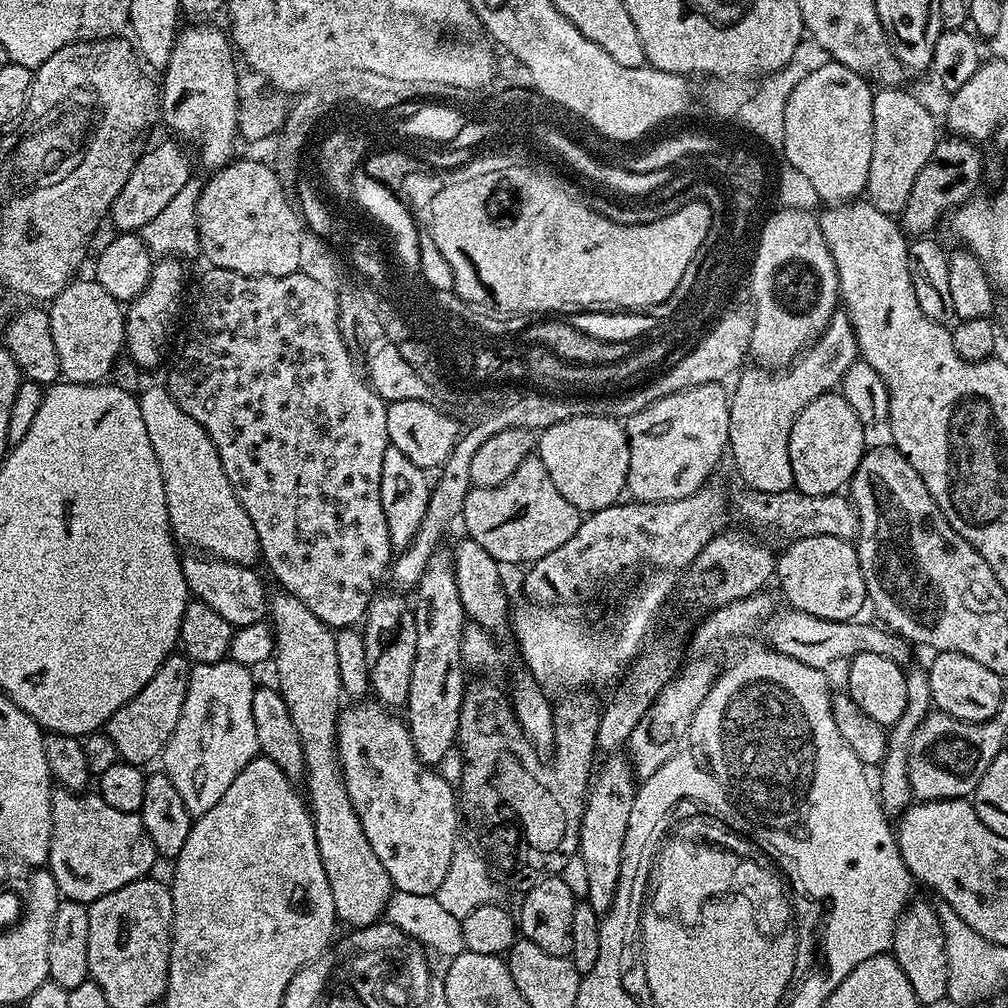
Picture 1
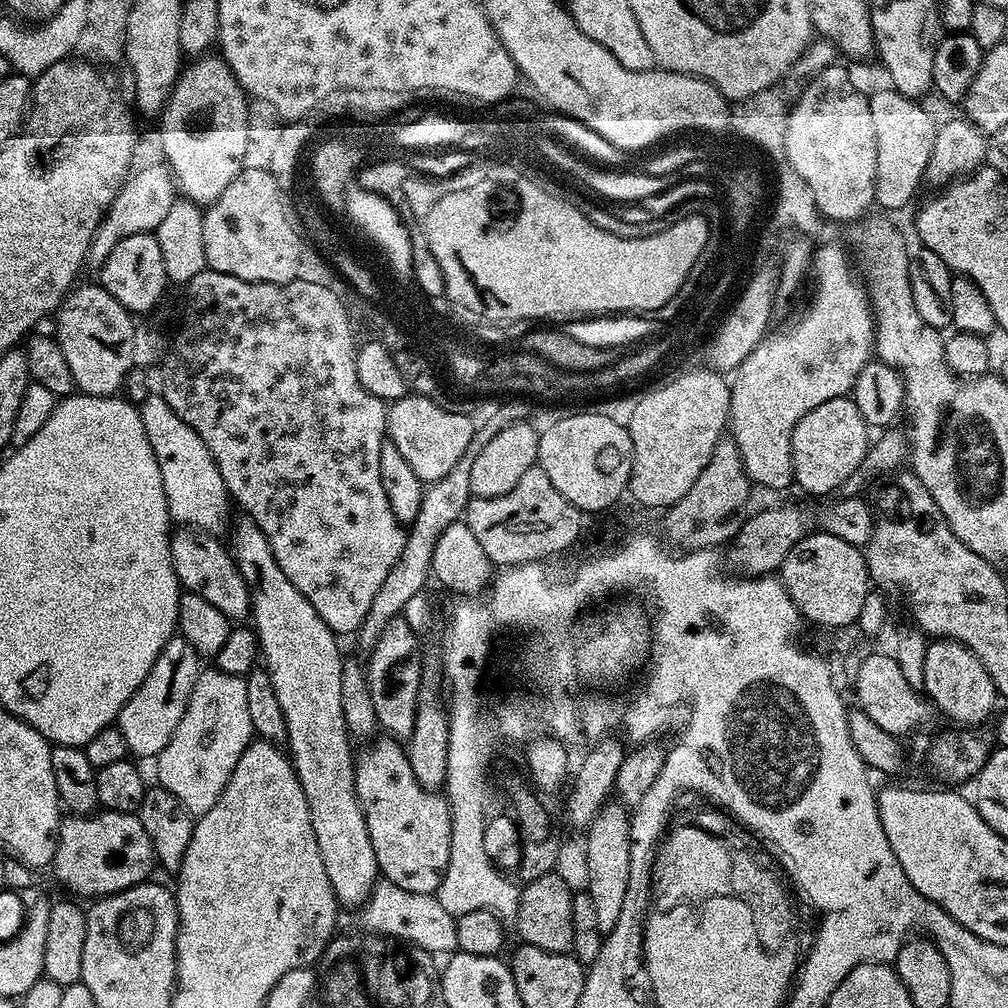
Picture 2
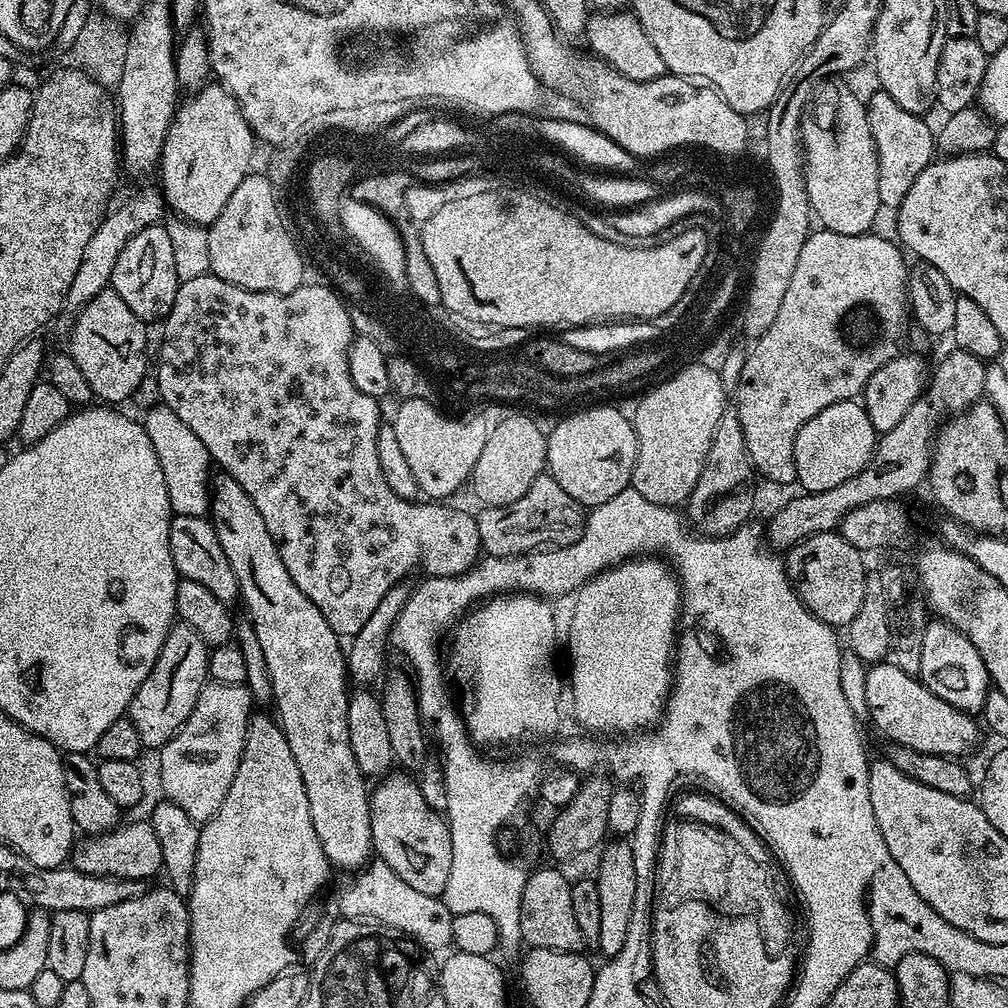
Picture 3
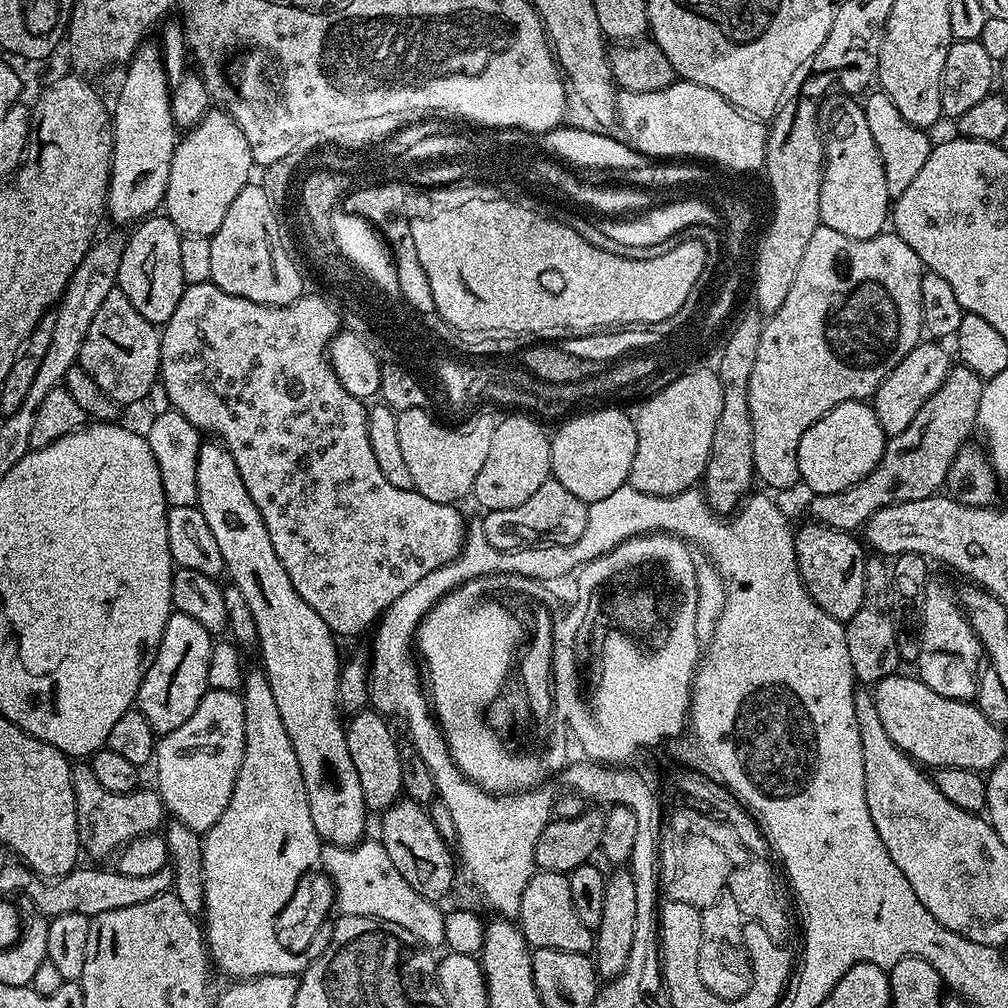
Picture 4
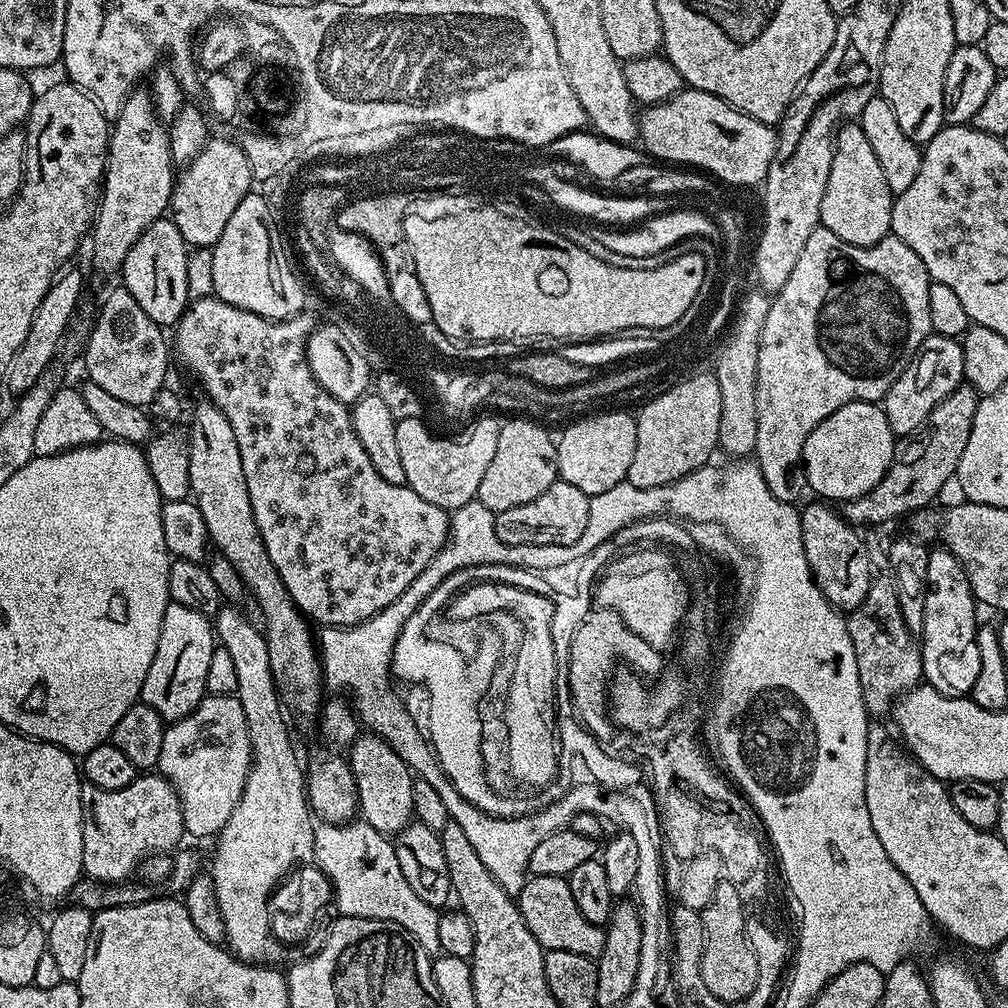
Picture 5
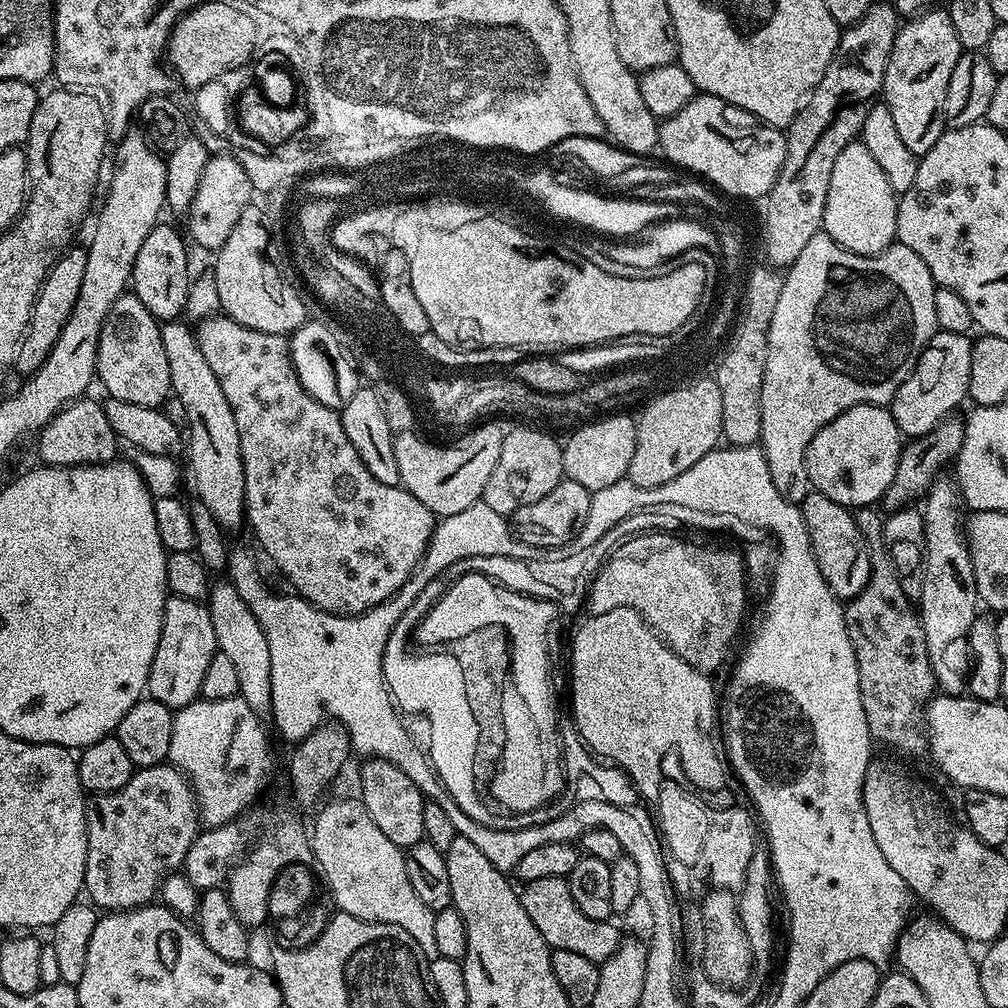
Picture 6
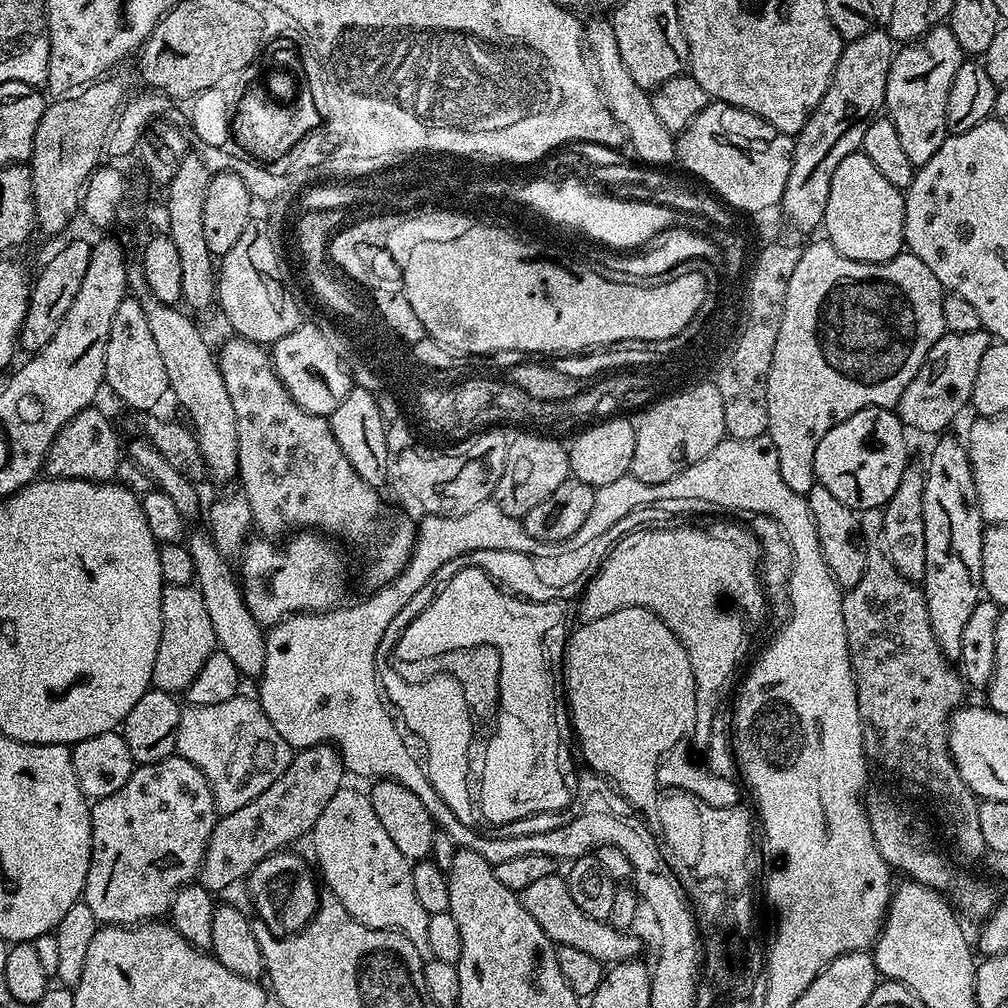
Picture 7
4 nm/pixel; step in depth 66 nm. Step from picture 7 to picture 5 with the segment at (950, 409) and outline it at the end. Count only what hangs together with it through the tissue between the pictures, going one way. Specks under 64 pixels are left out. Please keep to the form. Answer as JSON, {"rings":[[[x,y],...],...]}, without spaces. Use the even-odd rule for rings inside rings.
{"rings":[[[927,336],[915,358],[908,363],[906,370],[902,370],[894,386],[890,386],[890,390],[884,395],[882,407],[886,422],[890,422],[890,430],[897,438],[916,432],[926,422],[930,410],[934,410],[938,402],[942,402],[964,383],[961,341],[955,336]]]}

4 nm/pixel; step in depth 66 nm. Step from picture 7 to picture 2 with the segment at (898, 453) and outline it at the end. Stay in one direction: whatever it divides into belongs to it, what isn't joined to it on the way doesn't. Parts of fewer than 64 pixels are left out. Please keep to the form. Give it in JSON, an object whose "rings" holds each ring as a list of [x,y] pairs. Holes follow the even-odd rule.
{"rings":[[[848,396],[830,398],[822,406],[814,406],[794,426],[792,435],[792,474],[795,487],[812,496],[835,493],[858,470],[870,447],[868,423],[858,414],[858,406]]]}

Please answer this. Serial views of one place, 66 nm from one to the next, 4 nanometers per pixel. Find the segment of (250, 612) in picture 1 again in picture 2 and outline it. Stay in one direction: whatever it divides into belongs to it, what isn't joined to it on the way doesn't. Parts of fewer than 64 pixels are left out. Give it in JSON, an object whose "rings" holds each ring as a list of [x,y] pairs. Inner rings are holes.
{"rings":[[[180,528],[171,533],[170,554],[172,565],[176,571],[176,577],[180,580],[180,587],[184,592],[193,592],[206,602],[210,602],[216,609],[222,610],[228,619],[233,622],[249,615],[252,607],[252,595],[248,589],[248,583],[242,578],[242,574],[236,569],[236,561],[233,553],[227,547],[224,548],[208,532],[195,532],[192,528]]]}

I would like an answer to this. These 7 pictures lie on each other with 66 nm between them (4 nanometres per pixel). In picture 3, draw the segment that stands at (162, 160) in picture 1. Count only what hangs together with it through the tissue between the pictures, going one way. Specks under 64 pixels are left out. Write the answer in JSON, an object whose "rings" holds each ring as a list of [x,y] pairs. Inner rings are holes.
{"rings":[[[155,187],[148,188],[137,200],[128,200],[124,205],[113,207],[107,224],[99,227],[92,243],[86,244],[82,263],[78,271],[74,273],[74,282],[70,282],[70,290],[64,299],[64,308],[72,311],[72,314],[79,313],[96,295],[105,291],[112,283],[112,271],[114,262],[118,262],[118,254],[122,254],[122,246],[138,234],[138,230],[146,230],[146,226],[161,223],[160,215],[166,212],[164,197]]]}

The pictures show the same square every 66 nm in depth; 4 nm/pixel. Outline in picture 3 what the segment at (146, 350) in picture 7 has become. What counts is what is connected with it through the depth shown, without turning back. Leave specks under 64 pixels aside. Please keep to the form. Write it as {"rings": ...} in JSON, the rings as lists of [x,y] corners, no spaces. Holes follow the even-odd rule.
{"rings":[[[111,290],[98,293],[89,304],[80,309],[75,320],[76,325],[72,328],[72,337],[68,340],[66,351],[74,358],[74,362],[78,362],[78,370],[82,370],[86,382],[90,382],[93,397],[100,399],[101,396],[104,399],[101,401],[108,406],[120,406],[123,400],[124,403],[131,401],[138,382],[142,382],[150,368],[150,360],[144,357],[144,351],[148,348],[145,321],[139,320],[134,310],[130,310],[130,306],[126,306],[126,302],[122,302],[122,298],[118,298],[118,294]]]}

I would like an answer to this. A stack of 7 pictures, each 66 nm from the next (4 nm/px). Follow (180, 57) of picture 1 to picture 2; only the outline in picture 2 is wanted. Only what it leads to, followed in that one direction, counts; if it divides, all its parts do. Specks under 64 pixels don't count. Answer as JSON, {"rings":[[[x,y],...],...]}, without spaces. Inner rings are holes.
{"rings":[[[219,54],[193,59],[181,71],[158,117],[163,163],[174,173],[179,195],[199,206],[213,204],[243,168],[250,121],[249,97]]]}

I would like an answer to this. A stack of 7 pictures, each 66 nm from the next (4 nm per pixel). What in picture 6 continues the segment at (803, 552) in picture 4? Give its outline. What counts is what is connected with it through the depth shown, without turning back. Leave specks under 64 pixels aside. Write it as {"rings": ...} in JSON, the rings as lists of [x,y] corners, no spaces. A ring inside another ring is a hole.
{"rings":[[[815,490],[809,492],[799,506],[810,534],[812,553],[818,562],[818,570],[822,570],[822,578],[826,578],[826,586],[830,586],[830,590],[834,590],[842,602],[862,594],[872,573],[872,563],[868,543],[864,540],[862,530],[858,530],[855,515],[838,502],[826,498],[826,494]]]}

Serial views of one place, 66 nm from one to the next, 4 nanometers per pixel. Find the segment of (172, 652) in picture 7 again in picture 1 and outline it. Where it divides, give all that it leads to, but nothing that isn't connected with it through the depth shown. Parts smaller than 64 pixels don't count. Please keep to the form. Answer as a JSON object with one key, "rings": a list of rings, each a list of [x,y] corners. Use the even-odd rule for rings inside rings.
{"rings":[[[180,654],[167,656],[164,665],[154,674],[154,678],[150,678],[150,682],[146,682],[146,686],[142,686],[142,690],[138,690],[138,694],[130,698],[130,702],[123,704],[109,718],[106,731],[110,742],[114,742],[114,746],[118,748],[118,754],[123,763],[148,766],[155,756],[157,759],[163,753],[170,734],[174,734],[174,726],[178,726],[178,714],[182,714],[182,702],[186,702],[186,686],[189,678],[189,661]]]}

